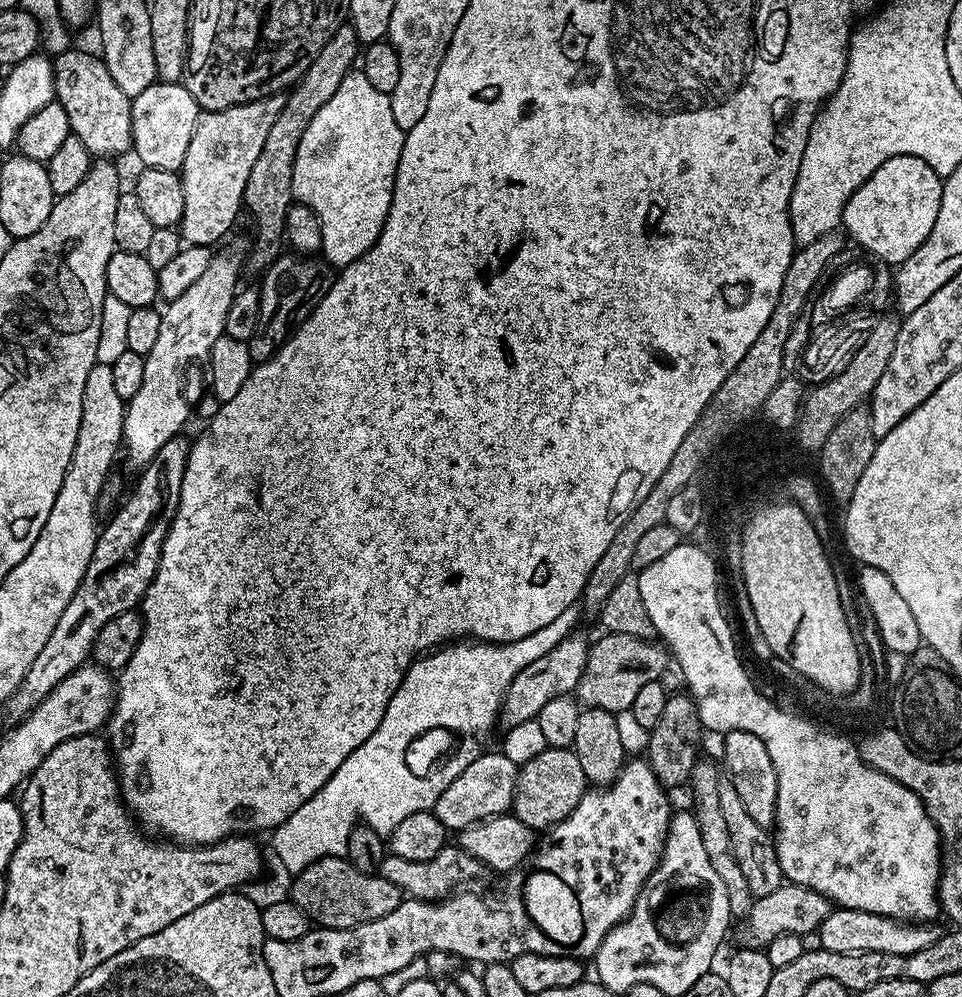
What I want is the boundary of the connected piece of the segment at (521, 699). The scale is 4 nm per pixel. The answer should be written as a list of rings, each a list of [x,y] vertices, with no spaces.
[[[573,634],[558,646],[554,646],[554,650],[542,654],[542,658],[534,658],[530,666],[518,670],[514,682],[508,688],[508,695],[504,697],[502,711],[498,717],[499,723],[512,728],[527,720],[535,720],[546,702],[575,693],[582,670],[586,666],[589,647],[589,641],[584,641],[579,634]]]

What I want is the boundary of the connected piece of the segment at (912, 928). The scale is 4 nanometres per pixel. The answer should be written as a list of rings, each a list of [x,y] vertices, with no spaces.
[[[833,907],[832,913],[818,929],[822,938],[822,948],[847,952],[885,952],[886,954],[914,954],[914,950],[926,950],[938,935],[937,925],[932,922],[905,922],[882,914],[870,914],[866,910]]]

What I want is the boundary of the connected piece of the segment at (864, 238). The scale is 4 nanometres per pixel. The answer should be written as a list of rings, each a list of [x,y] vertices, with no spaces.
[[[895,156],[858,190],[846,202],[844,207],[844,219],[842,228],[856,244],[869,248],[880,260],[885,260],[891,266],[899,266],[904,263],[918,246],[930,234],[930,226],[934,226],[934,218],[938,218],[938,206],[942,202],[943,179],[922,158],[917,156]]]

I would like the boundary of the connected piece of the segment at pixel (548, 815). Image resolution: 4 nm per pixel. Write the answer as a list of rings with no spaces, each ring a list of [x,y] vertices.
[[[546,747],[537,757],[519,765],[510,812],[530,829],[547,830],[567,818],[570,810],[578,806],[585,791],[586,781],[578,754],[571,748]]]

